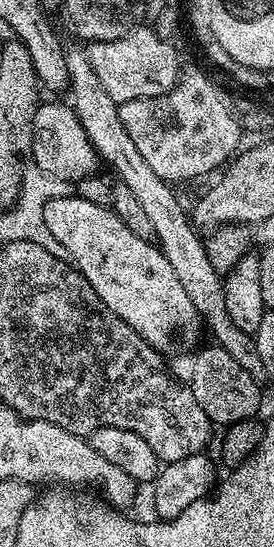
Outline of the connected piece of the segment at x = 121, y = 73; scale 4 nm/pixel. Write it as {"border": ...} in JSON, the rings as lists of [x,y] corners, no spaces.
{"border":[[[136,25],[129,33],[125,33],[125,37],[117,41],[92,43],[86,48],[86,52],[89,65],[93,65],[93,73],[97,73],[101,85],[105,85],[105,93],[109,93],[109,97],[120,104],[157,97],[173,89],[181,74],[175,45],[174,42],[161,38],[150,26]]]}

